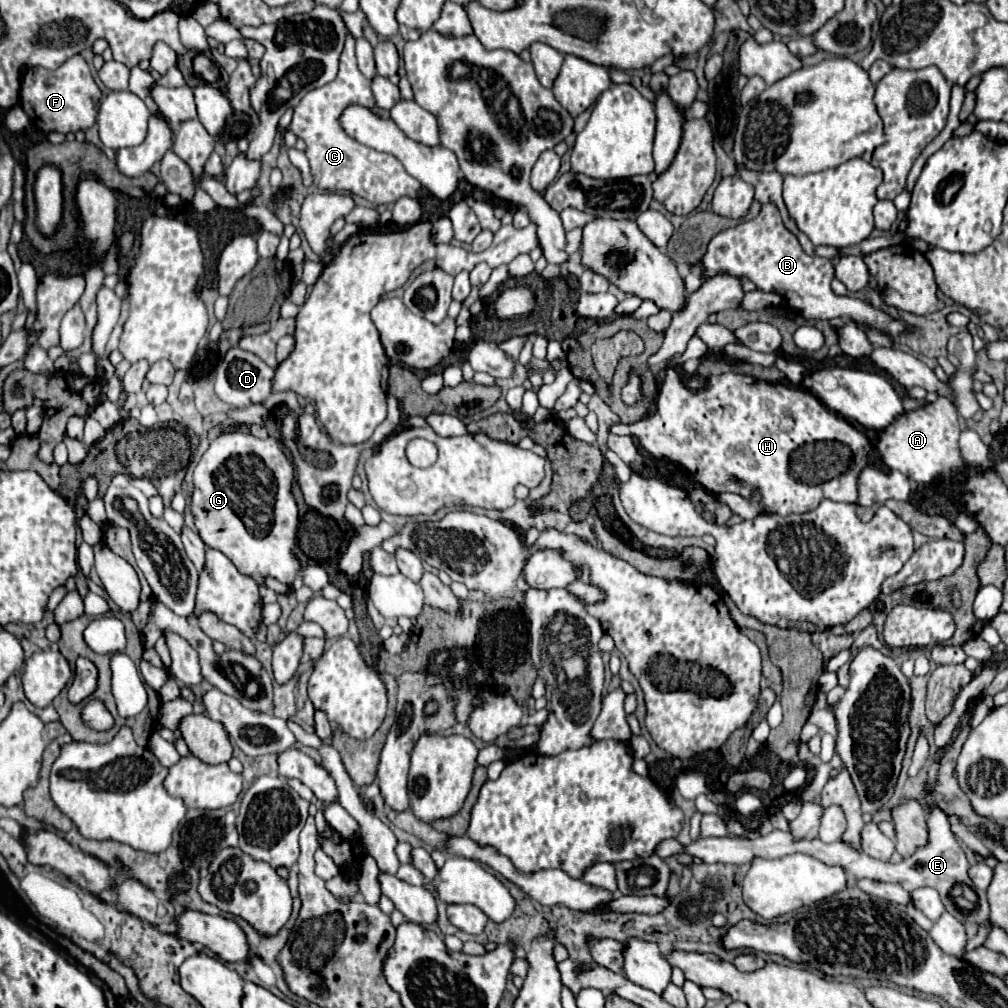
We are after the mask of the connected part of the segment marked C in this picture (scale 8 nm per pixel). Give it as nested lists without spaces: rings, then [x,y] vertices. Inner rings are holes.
[[[348,36],[344,52],[340,56],[340,72],[336,80],[308,92],[294,108],[294,118],[288,126],[288,130],[292,130],[298,138],[306,142],[306,156],[310,160],[314,186],[330,192],[344,190],[350,194],[358,194],[372,204],[394,204],[400,196],[416,198],[420,182],[404,170],[400,160],[396,160],[392,154],[376,152],[344,134],[338,124],[338,116],[348,104],[364,104],[388,118],[388,112],[376,108],[370,92],[370,80],[364,78],[356,66],[352,36]]]

